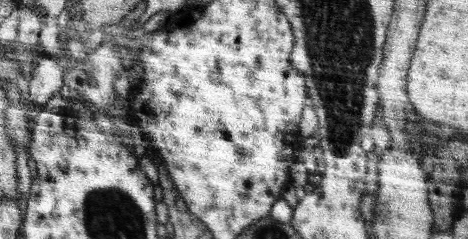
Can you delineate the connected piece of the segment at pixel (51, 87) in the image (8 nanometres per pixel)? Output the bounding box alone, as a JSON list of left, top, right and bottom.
[29,55,64,108]

